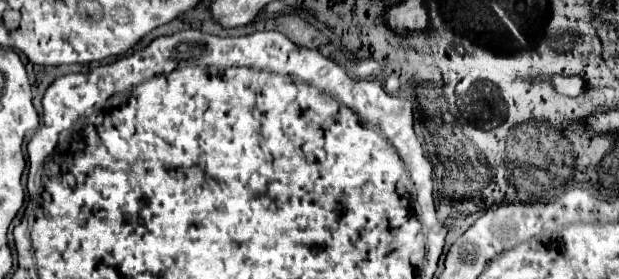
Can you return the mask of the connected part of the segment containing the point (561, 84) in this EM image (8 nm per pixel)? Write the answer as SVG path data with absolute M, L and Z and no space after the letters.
M553 76L549 78L549 82L555 86L555 90L559 94L565 94L565 96L577 96L583 92L583 86L585 86L585 80L581 80L579 76Z

